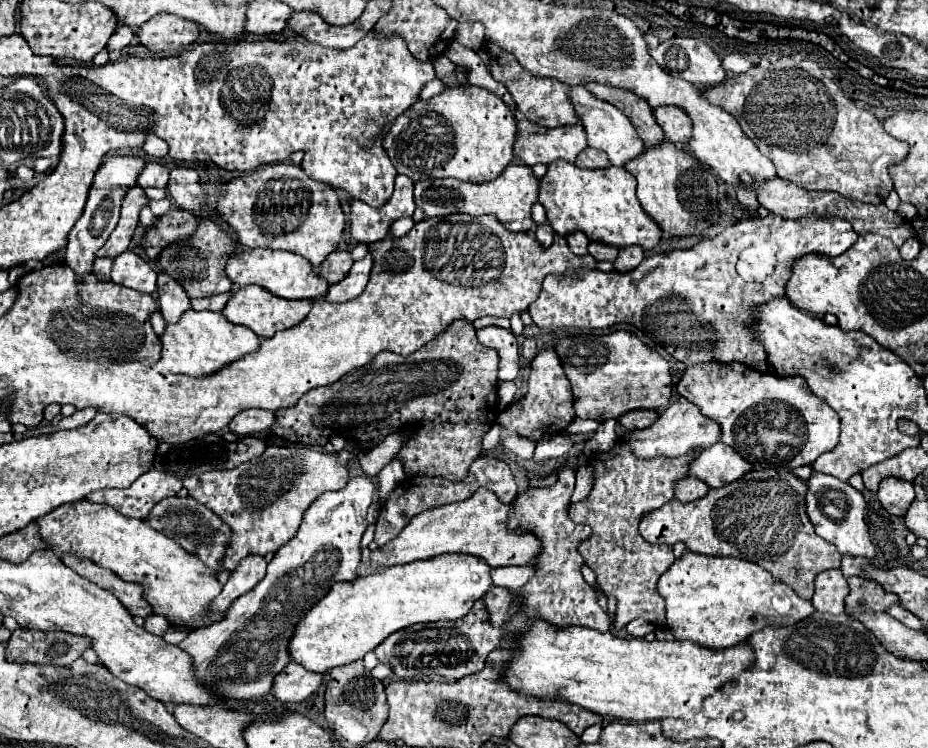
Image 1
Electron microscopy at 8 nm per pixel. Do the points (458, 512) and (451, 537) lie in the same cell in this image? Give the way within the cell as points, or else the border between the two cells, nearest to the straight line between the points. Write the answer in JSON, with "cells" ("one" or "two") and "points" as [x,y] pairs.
{"cells":"one","points":[[446,536]]}

